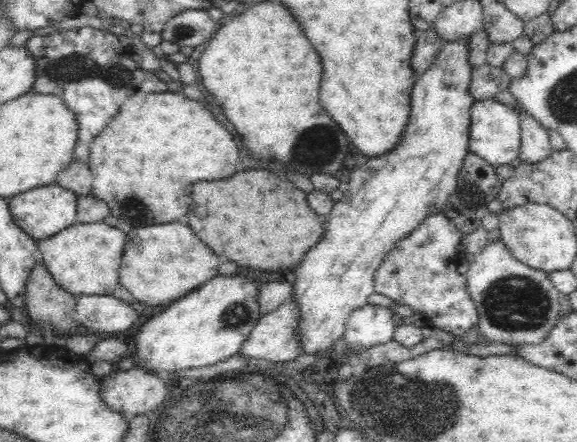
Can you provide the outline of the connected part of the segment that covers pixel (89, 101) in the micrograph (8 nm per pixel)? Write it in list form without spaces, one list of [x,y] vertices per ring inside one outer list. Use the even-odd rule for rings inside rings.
[[[80,27],[46,35],[32,34],[22,46],[30,52],[36,64],[33,85],[27,94],[60,97],[74,112],[78,124],[74,161],[88,161],[92,139],[108,125],[108,121],[112,121],[126,97],[137,92],[168,91],[166,82],[160,80],[154,71],[138,67],[132,47],[120,44],[118,36],[104,30]]]

